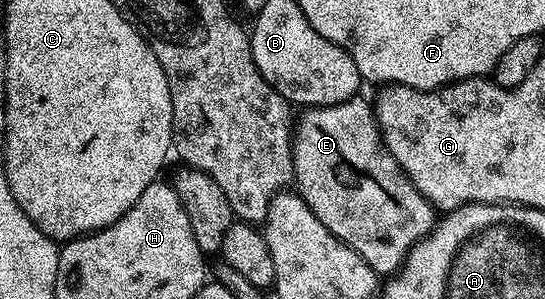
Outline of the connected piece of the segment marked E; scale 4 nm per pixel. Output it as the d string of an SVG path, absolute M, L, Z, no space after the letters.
M356 94L340 104L309 108L302 113L304 116L300 120L298 117L291 142L291 161L295 171L293 184L309 210L313 210L313 214L325 222L327 229L341 243L349 245L376 274L394 274L402 268L403 260L412 246L435 227L437 212L415 189L385 146L372 101L362 100L361 97Z

